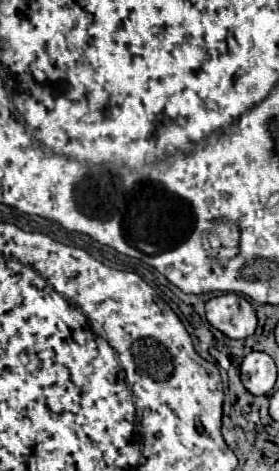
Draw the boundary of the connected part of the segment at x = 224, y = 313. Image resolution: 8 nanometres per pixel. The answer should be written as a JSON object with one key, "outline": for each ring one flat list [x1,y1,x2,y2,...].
{"outline":[[234,293,210,299,206,303,206,319,230,339,246,339,256,331,256,313,252,305]]}

